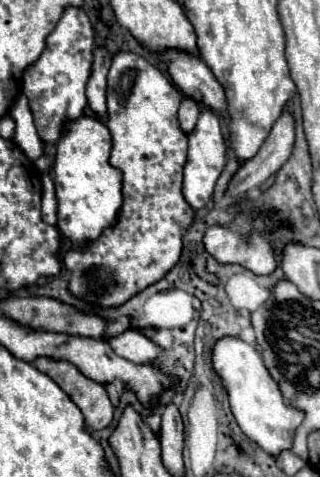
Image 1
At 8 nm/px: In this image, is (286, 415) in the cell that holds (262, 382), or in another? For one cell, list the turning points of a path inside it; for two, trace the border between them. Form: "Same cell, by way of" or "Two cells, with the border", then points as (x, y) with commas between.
Same cell, by way of (269, 402)

